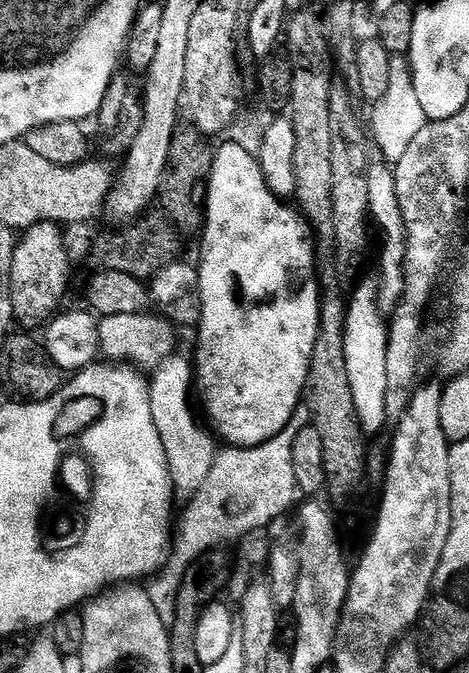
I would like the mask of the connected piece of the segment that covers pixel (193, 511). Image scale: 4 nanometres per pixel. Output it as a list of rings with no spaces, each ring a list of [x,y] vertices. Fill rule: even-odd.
[[[301,406],[297,408],[289,424],[266,443],[253,448],[228,446],[217,451],[216,461],[210,466],[210,472],[206,474],[200,488],[191,493],[189,500],[192,501],[188,504],[188,513],[181,520],[179,517],[178,533],[175,535],[174,547],[171,549],[169,560],[159,575],[155,577],[156,585],[150,588],[154,610],[158,610],[158,618],[162,618],[164,624],[170,626],[174,622],[174,606],[178,598],[180,583],[183,582],[186,570],[194,561],[200,559],[205,552],[211,552],[217,546],[223,545],[220,544],[223,540],[236,542],[247,532],[259,528],[267,529],[292,503],[294,503],[293,505],[297,503],[298,489],[294,478],[294,440],[298,438],[302,429],[309,427],[309,424],[310,417],[307,407]]]

